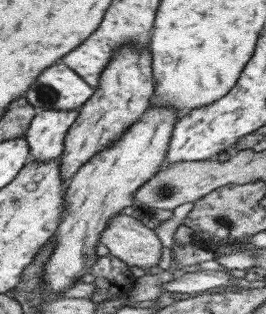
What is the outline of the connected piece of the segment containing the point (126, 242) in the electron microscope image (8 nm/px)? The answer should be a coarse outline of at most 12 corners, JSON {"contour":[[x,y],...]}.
{"contour":[[116,215],[98,243],[128,267],[154,271],[162,245],[141,221]]}

